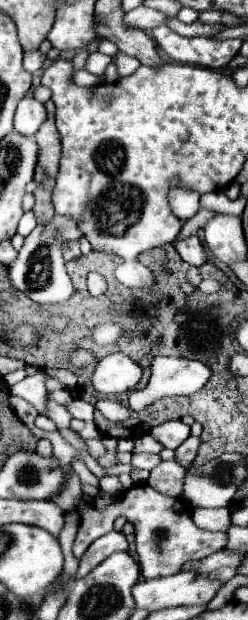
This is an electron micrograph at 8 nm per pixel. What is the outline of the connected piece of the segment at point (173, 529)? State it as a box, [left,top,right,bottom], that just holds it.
[74,486,226,578]

